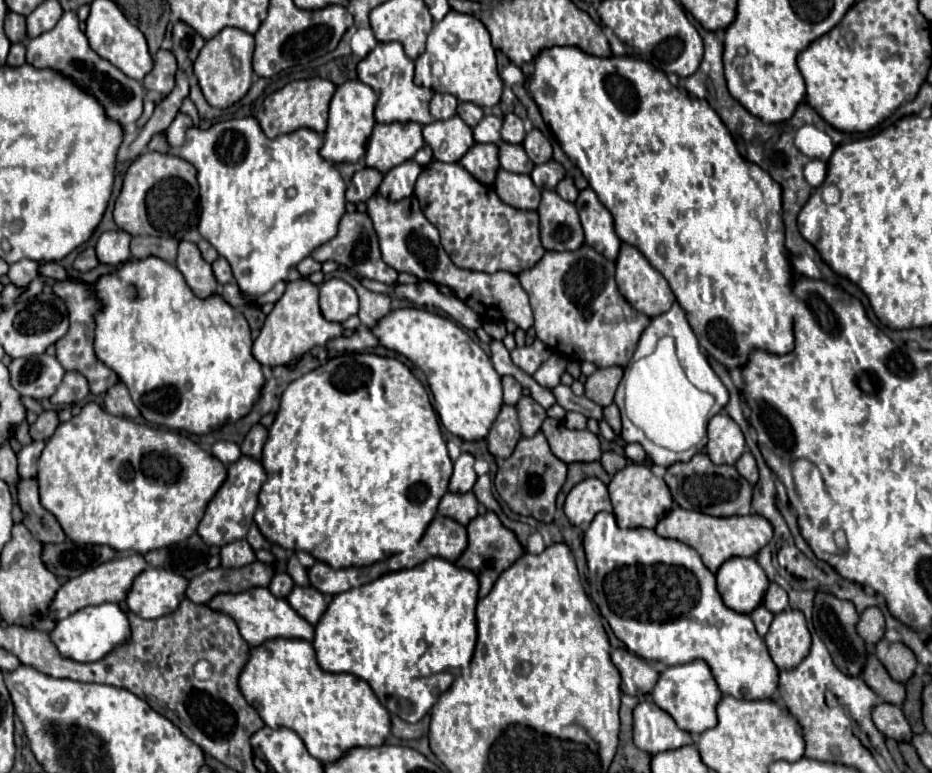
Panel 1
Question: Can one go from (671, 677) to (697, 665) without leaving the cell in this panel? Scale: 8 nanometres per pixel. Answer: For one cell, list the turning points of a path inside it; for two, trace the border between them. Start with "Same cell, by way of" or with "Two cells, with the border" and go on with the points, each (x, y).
Same cell, by way of (684, 674)

